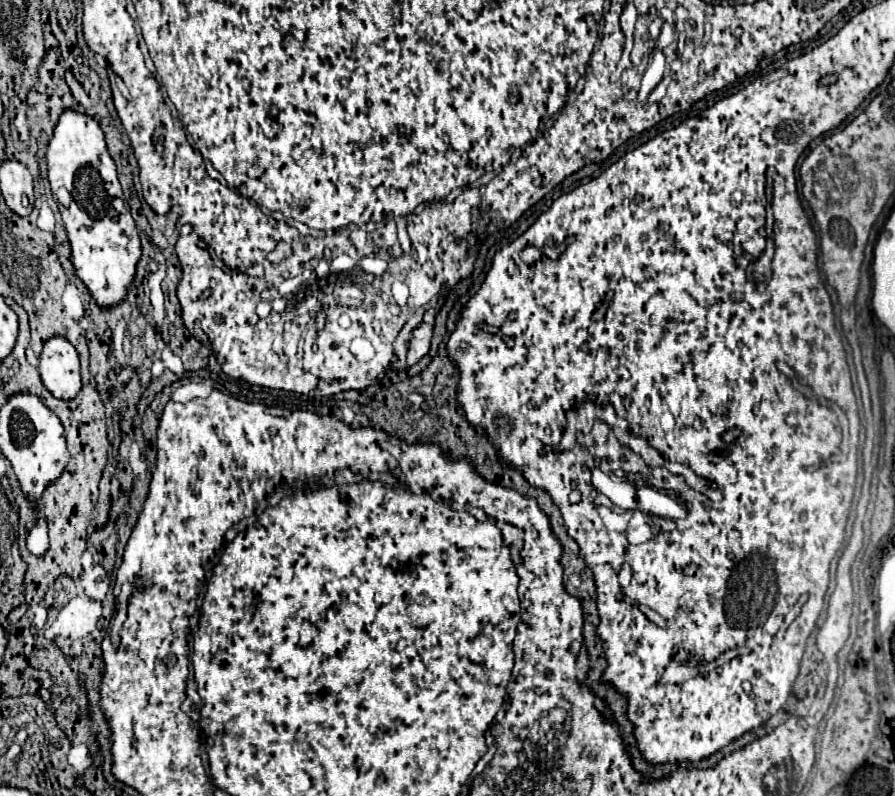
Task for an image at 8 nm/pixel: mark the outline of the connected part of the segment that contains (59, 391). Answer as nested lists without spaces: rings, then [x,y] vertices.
[[[54,336],[44,344],[38,372],[54,398],[72,400],[82,388],[78,352],[62,336]]]

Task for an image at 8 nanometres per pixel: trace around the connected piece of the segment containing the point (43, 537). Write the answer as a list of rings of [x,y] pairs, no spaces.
[[[36,518],[34,526],[28,532],[26,546],[28,546],[30,554],[34,554],[34,556],[44,556],[46,554],[50,542],[48,542],[48,526],[46,526],[44,518]]]

